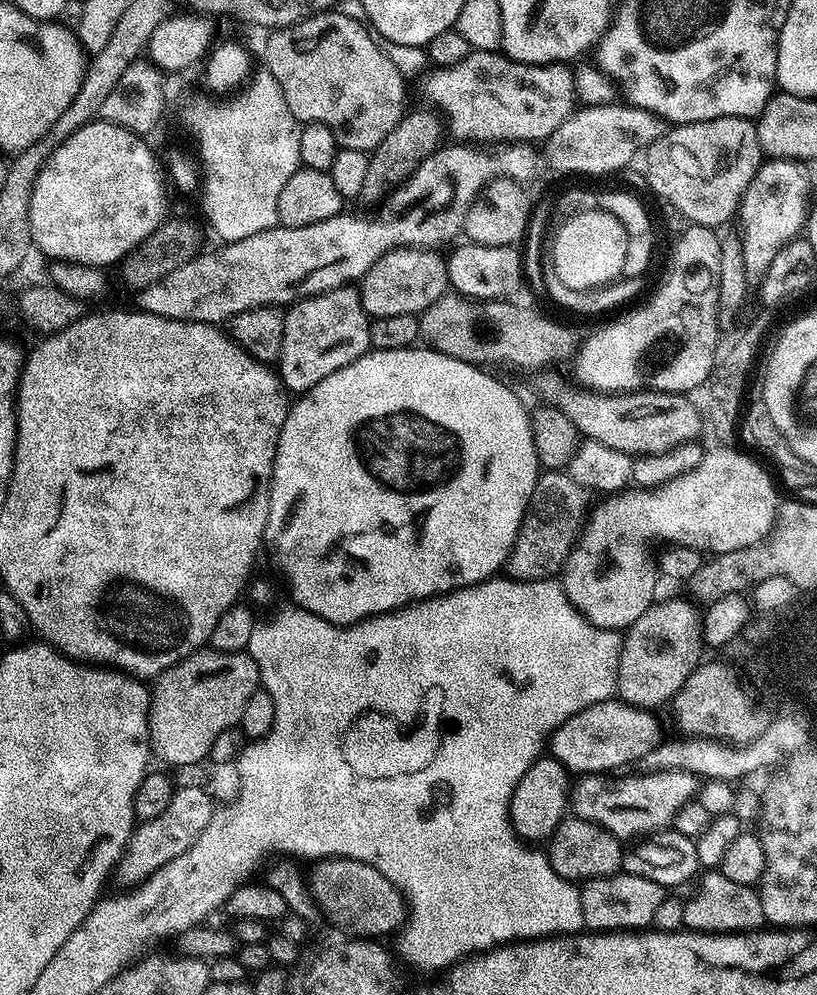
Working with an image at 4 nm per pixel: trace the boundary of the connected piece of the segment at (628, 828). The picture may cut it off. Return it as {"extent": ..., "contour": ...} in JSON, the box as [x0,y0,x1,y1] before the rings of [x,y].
{"extent":[570,772,701,841],"contour":[[[647,772],[611,780],[608,774],[584,774],[570,792],[571,815],[603,826],[620,841],[648,838],[665,831],[684,806],[697,799],[701,781],[689,772]]]}

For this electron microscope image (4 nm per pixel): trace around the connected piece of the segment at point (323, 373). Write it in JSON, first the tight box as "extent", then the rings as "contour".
{"extent":[278,286,372,394],"contour":[[[352,286],[297,300],[284,312],[278,375],[285,389],[292,394],[309,392],[318,382],[322,382],[322,378],[334,374],[334,370],[342,370],[350,362],[364,356],[372,348],[369,323],[370,317],[360,305],[360,293]]]}

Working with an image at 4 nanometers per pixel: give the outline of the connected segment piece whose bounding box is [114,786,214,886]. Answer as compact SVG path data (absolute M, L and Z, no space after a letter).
M198 786L177 788L166 811L158 814L158 818L137 823L124 853L120 855L120 862L114 869L115 875L120 875L128 886L135 886L162 866L166 866L166 862L174 862L174 858L186 854L186 850L190 850L202 830L206 830L213 811L214 801L206 790Z

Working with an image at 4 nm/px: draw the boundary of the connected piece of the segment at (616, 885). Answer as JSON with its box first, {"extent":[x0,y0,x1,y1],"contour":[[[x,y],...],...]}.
{"extent":[579,870,666,932],"contour":[[[623,870],[615,876],[585,880],[579,890],[584,928],[588,932],[640,932],[647,929],[666,895],[666,889],[658,882]]]}

